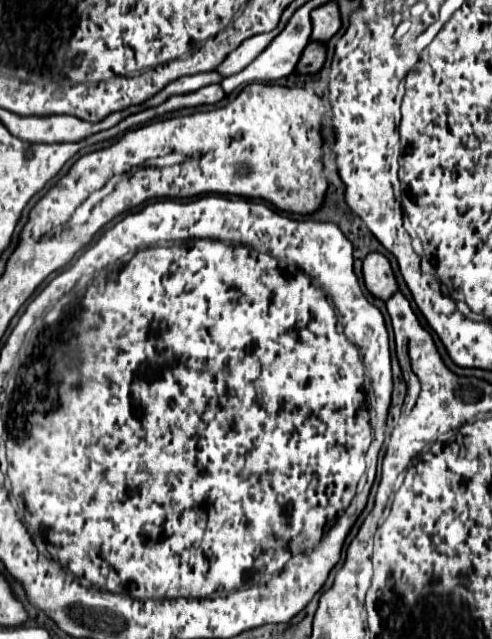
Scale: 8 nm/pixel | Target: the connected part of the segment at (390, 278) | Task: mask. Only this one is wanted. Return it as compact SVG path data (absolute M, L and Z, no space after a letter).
M379 252L367 254L367 258L363 262L363 278L365 278L367 290L375 298L387 300L397 290L397 280L395 280L395 274L391 270L391 264Z

